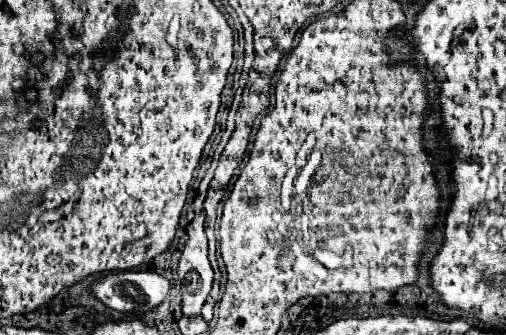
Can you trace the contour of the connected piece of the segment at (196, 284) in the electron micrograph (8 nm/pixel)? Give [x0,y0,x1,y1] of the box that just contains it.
[178,238,212,316]

